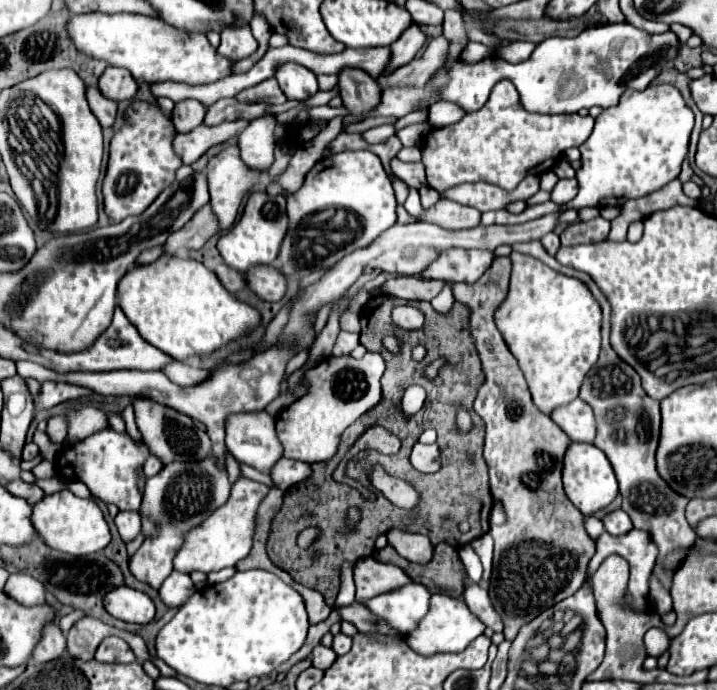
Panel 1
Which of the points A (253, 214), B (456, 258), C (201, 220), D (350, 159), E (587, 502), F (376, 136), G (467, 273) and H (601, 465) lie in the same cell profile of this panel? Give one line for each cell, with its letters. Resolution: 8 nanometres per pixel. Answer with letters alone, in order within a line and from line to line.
A
B G
C
D
E H
F

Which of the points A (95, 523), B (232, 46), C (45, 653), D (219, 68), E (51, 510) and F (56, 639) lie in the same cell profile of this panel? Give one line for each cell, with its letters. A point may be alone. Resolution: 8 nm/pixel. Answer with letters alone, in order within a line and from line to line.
A E
B
C F
D

